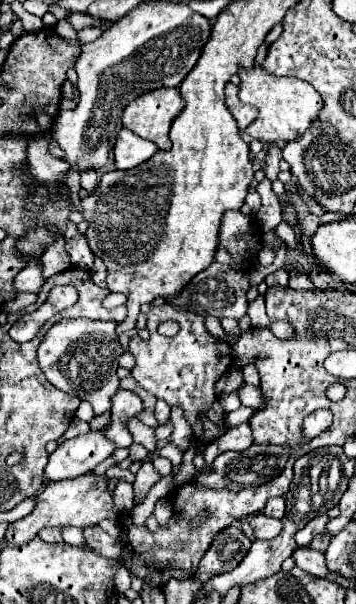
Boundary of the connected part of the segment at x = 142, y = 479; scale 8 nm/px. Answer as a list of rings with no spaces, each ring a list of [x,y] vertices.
[[[147,460],[147,462],[141,466],[141,470],[137,472],[137,480],[133,482],[133,488],[135,488],[135,500],[143,500],[143,498],[147,496],[149,488],[151,488],[159,478],[161,478],[161,476],[159,476],[159,472],[155,470],[153,462]]]

